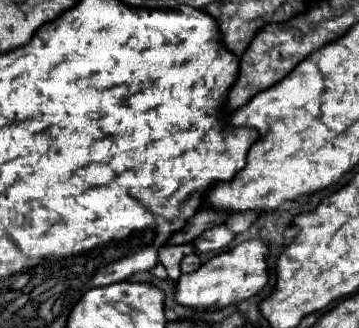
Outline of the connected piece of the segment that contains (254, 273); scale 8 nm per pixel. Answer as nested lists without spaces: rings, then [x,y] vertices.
[[[256,239],[256,241],[244,241],[244,243],[236,245],[234,249],[212,257],[198,271],[180,275],[180,279],[174,287],[176,303],[180,303],[184,307],[192,307],[192,309],[216,311],[230,303],[238,303],[242,299],[256,295],[268,281],[266,255],[268,255],[268,247]]]

